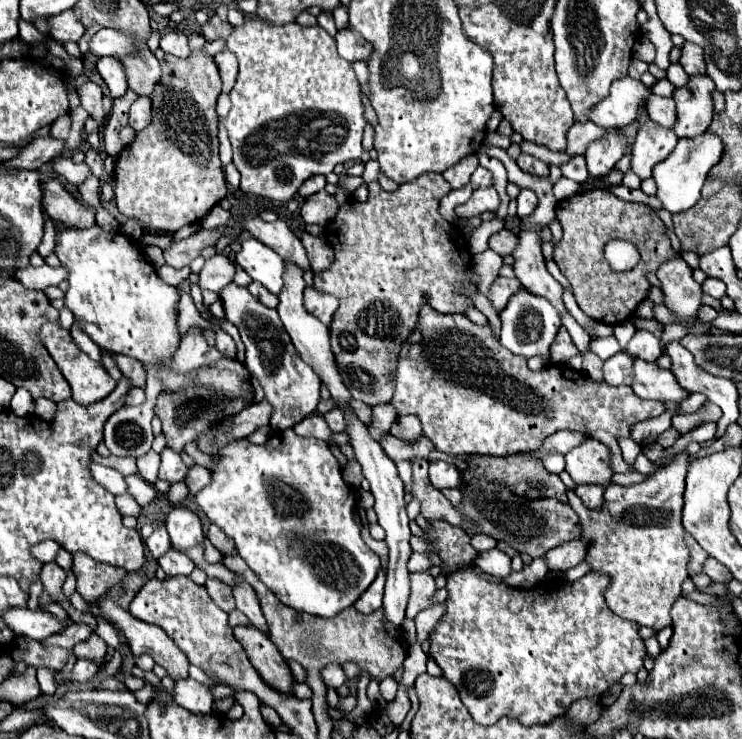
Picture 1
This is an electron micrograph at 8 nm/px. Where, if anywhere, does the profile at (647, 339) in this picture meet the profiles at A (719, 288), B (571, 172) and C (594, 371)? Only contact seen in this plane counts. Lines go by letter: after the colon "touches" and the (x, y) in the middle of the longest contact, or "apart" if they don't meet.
A: apart
B: apart
C: apart

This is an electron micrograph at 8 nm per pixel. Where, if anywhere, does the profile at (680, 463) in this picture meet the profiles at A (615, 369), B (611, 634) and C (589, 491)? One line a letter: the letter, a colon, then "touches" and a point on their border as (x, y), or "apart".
A: apart
B: touches (605, 599)
C: touches (585, 503)

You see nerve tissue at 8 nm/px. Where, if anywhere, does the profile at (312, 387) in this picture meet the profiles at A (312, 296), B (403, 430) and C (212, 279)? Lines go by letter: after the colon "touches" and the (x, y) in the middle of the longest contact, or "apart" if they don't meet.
A: apart
B: apart
C: touches (225, 286)

